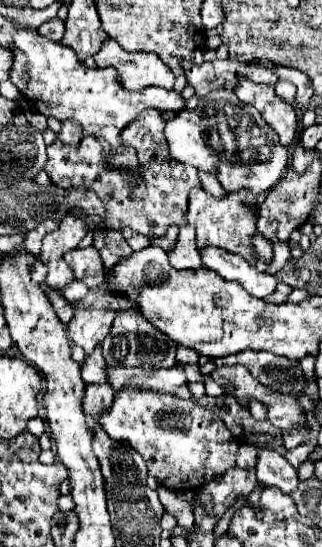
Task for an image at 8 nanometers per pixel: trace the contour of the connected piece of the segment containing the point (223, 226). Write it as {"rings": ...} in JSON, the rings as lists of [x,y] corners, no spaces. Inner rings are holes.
{"rings":[[[193,189],[189,195],[189,209],[185,213],[187,223],[197,229],[197,247],[205,249],[209,245],[217,245],[225,251],[239,253],[251,265],[255,265],[255,249],[251,245],[251,235],[257,231],[257,215],[251,211],[255,205],[255,195],[249,191],[229,193],[223,199],[209,195],[203,189]]]}

